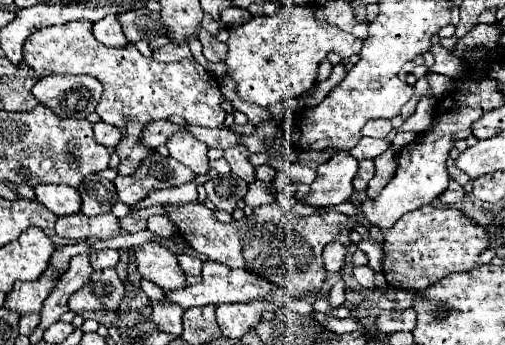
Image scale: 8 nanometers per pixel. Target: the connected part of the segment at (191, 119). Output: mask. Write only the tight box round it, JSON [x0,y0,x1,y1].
[24,21,226,175]

